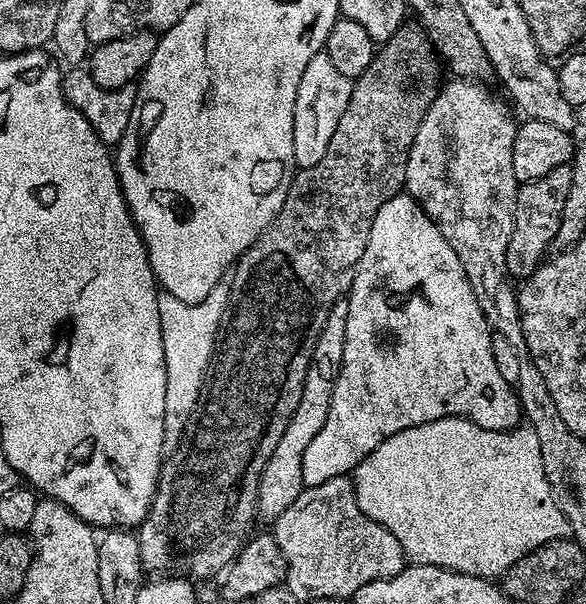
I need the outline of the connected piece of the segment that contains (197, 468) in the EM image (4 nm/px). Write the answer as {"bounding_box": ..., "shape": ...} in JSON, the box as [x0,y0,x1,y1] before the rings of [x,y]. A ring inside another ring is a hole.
{"bounding_box":[136,24,440,579],"shape":[[[403,24],[402,28],[396,31],[396,35],[392,35],[392,39],[377,50],[374,62],[356,78],[352,99],[348,99],[348,107],[344,110],[344,115],[340,115],[340,123],[336,123],[332,143],[328,143],[328,151],[324,151],[324,159],[320,159],[316,167],[298,169],[295,172],[288,187],[288,195],[284,199],[284,207],[280,207],[276,219],[272,219],[268,228],[254,240],[252,247],[247,253],[242,254],[233,266],[232,276],[228,281],[230,298],[226,304],[226,314],[222,316],[222,322],[217,325],[218,334],[214,337],[214,350],[202,380],[198,402],[178,444],[169,450],[168,456],[163,460],[162,471],[158,474],[158,486],[154,492],[150,510],[142,524],[136,529],[143,570],[155,569],[155,574],[158,575],[166,575],[173,571],[175,574],[189,575],[194,579],[210,577],[213,573],[221,574],[251,536],[250,524],[256,521],[258,488],[260,487],[260,475],[264,471],[264,463],[268,463],[272,451],[276,448],[276,443],[280,443],[280,435],[284,435],[284,427],[288,427],[288,419],[292,419],[292,411],[296,411],[296,403],[300,403],[304,375],[308,371],[308,363],[312,359],[316,339],[320,339],[324,319],[328,319],[328,311],[332,311],[332,303],[343,300],[350,292],[354,276],[358,274],[358,264],[364,255],[364,247],[368,247],[368,235],[372,231],[372,219],[376,211],[380,211],[380,207],[384,207],[388,199],[403,192],[406,183],[406,164],[410,149],[414,145],[414,137],[418,133],[422,116],[425,115],[426,108],[434,102],[435,92],[440,85],[440,80],[438,81],[439,62],[436,60],[435,50],[425,32],[417,24],[414,24],[415,26],[410,24]]]}

